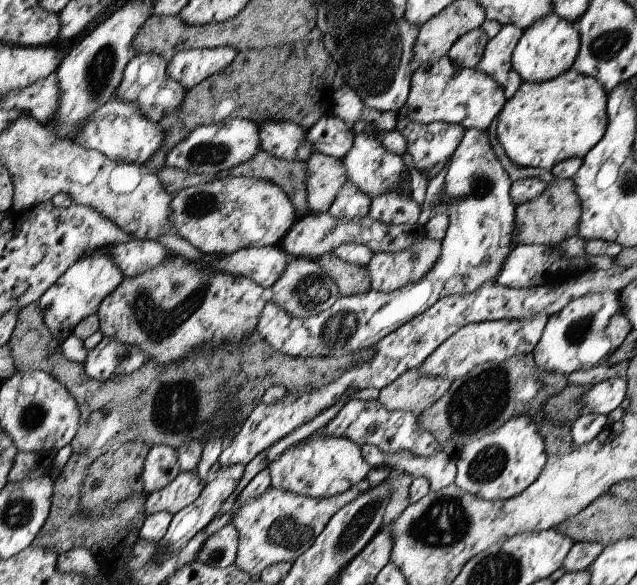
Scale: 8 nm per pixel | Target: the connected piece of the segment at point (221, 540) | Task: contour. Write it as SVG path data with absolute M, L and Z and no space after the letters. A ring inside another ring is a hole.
M225 525L221 531L213 533L203 549L199 551L199 561L217 568L235 564L239 545L239 533L234 525Z

